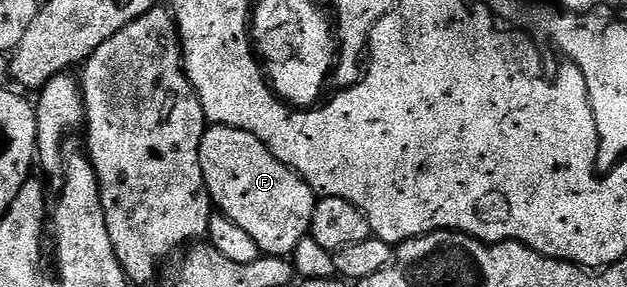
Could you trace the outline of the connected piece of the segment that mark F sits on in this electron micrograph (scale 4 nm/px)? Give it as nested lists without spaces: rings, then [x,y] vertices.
[[[208,125],[201,140],[199,159],[207,190],[211,193],[212,203],[217,207],[218,213],[240,226],[257,243],[260,255],[287,258],[295,251],[297,244],[310,235],[317,201],[315,191],[309,188],[309,184],[298,172],[288,168],[281,160],[277,160],[273,152],[269,152],[269,148],[265,148],[265,144],[257,140],[257,136],[241,132],[237,128]]]

